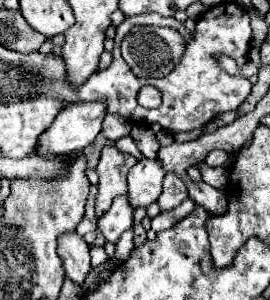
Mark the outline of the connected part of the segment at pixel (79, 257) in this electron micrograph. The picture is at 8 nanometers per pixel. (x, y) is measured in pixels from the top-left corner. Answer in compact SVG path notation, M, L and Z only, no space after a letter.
M65 232L59 236L59 256L63 260L65 276L77 284L83 284L87 272L91 270L89 244L77 232Z

